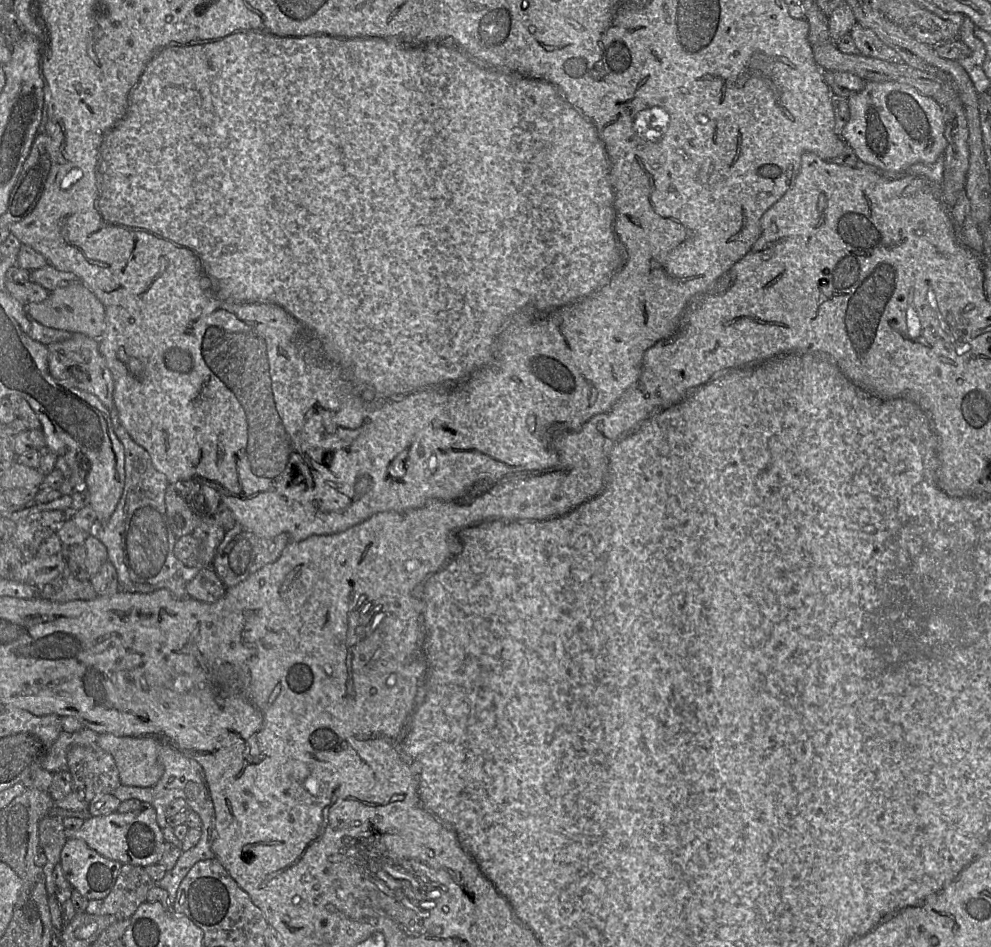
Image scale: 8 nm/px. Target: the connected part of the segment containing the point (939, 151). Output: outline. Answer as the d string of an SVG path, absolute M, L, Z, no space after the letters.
M866 82L864 89L848 98L850 117L840 137L863 163L887 172L899 172L922 163L933 164L944 156L947 140L944 136L944 120L941 105L932 97L919 93L915 88L898 82Z

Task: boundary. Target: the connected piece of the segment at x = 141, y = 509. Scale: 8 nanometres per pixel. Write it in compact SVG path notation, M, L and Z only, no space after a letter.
M116 407L109 410L113 429L121 441L125 454L125 479L121 498L115 511L106 524L95 522L93 535L97 537L106 547L108 560L114 565L119 582L119 588L127 592L148 593L158 589L167 589L178 599L189 597L186 585L191 581L203 567L211 566L185 566L174 554L174 544L177 541L167 519L165 492L169 485L164 474L159 472L148 452L138 445L128 434L120 422Z

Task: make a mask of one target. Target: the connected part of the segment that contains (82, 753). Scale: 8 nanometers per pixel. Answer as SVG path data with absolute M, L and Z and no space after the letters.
M95 742L89 746L74 745L67 753L73 790L90 802L97 795L113 794L120 785L117 765L111 754Z

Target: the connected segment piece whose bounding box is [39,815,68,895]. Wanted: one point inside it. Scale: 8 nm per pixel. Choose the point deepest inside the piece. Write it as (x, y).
(52, 838)

